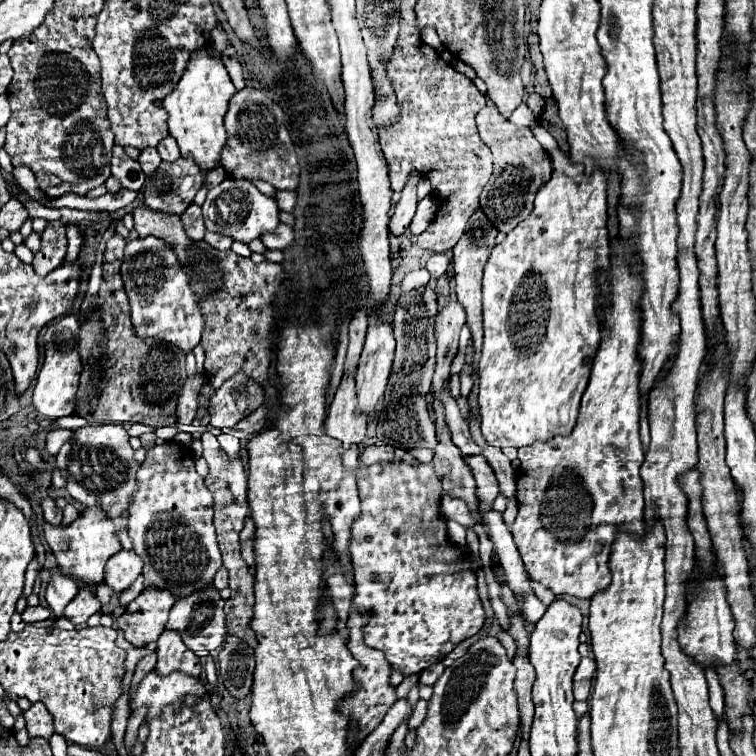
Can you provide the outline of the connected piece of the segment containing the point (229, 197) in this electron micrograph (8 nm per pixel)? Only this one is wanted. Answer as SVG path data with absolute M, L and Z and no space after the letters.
M226 177L220 185L212 187L208 191L206 203L202 205L202 215L204 215L204 223L208 231L232 237L234 241L240 241L240 243L250 243L252 239L258 239L262 233L276 231L276 227L280 225L276 199L260 193L246 179Z

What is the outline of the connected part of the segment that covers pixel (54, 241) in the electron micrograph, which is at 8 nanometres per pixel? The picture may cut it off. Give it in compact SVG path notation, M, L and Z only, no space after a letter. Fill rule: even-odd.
M52 221L42 233L42 247L34 255L32 267L40 277L46 277L50 271L62 265L66 257L68 241L66 241L66 225L62 221Z

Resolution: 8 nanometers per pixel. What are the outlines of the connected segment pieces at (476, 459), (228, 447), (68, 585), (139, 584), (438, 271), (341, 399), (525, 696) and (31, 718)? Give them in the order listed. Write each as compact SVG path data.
M466 455L466 465L470 467L474 479L476 479L476 495L478 495L478 511L482 517L482 511L490 511L492 503L498 495L498 481L494 477L494 471L486 463L482 455Z
M220 433L218 441L228 455L238 455L240 453L240 441L236 437L232 437L230 433Z
M54 573L46 587L46 601L48 601L50 609L56 615L60 615L64 611L64 607L74 599L76 593L78 593L76 579L70 579L68 575L62 575L62 573Z
M141 574L138 579L126 590L120 593L119 600L122 606L126 606L128 603L133 601L144 588L144 577Z
M435 253L429 258L426 269L432 277L438 279L446 273L449 263L449 259L444 254Z
M344 375L328 411L326 431L330 437L342 441L344 447L350 447L352 443L360 443L362 439L366 439L366 425L368 417L356 413L354 375Z
M528 653L516 655L514 665L518 669L516 675L516 693L518 693L518 709L522 717L522 739L528 737L532 717L534 717L534 703L532 703L532 685L534 685L534 667L530 665Z
M34 703L28 711L24 711L24 719L26 719L26 729L30 737L50 739L54 735L54 725L44 703Z

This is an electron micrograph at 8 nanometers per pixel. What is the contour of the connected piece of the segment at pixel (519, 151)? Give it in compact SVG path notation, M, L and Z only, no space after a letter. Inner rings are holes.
M486 105L476 115L476 123L478 123L482 141L490 147L494 155L494 173L480 195L480 205L482 205L484 215L490 219L490 223L498 231L508 233L520 221L524 221L534 209L534 197L542 189L542 185L550 179L550 173L552 173L550 157L540 147L540 143L536 141L536 137L532 135L528 127L522 127L522 129L514 127L510 121L506 121L498 113L494 105Z

